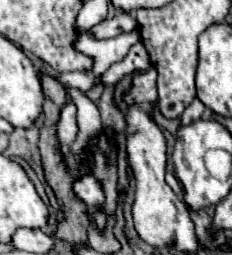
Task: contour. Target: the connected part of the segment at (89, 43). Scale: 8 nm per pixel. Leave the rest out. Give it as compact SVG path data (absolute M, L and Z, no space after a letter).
M134 28L132 32L122 32L120 36L110 40L94 40L92 36L82 34L78 36L74 48L94 60L94 66L92 66L94 74L102 74L104 70L108 70L110 64L120 62L128 54L130 46L136 44L138 40L140 40L138 28Z

